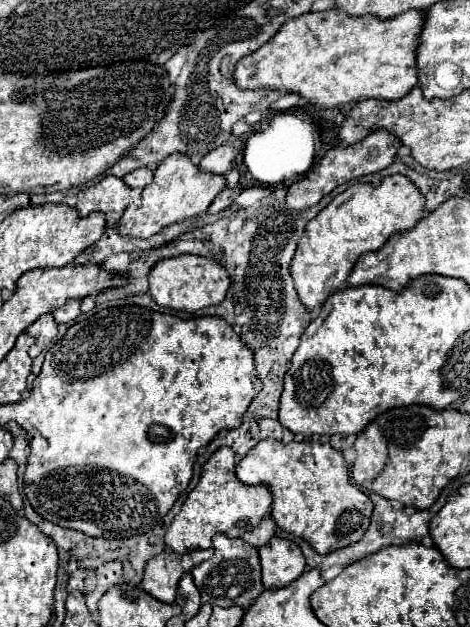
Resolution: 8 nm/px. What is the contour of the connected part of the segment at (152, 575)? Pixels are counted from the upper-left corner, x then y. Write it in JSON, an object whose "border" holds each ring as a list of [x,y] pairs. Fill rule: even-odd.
{"border":[[[192,550],[186,554],[178,552],[162,552],[154,560],[150,560],[144,568],[142,588],[152,594],[156,600],[172,604],[176,598],[176,588],[180,578],[190,570],[212,557],[214,550]]]}

